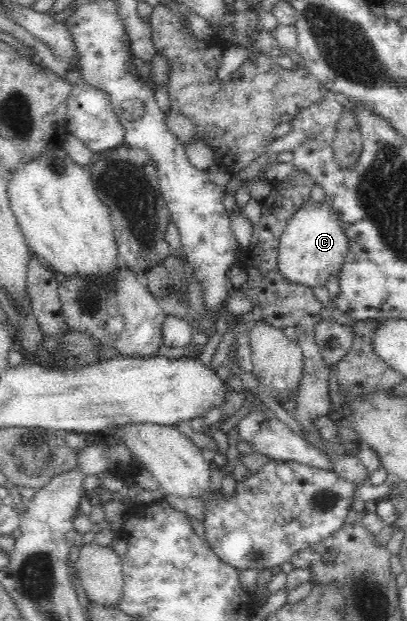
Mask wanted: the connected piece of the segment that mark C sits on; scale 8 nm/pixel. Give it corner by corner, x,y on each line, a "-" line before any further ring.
306,200
288,220
278,245
278,266
284,279
312,289
326,286
331,277
340,278
345,256
348,254
348,237
343,222
327,200

